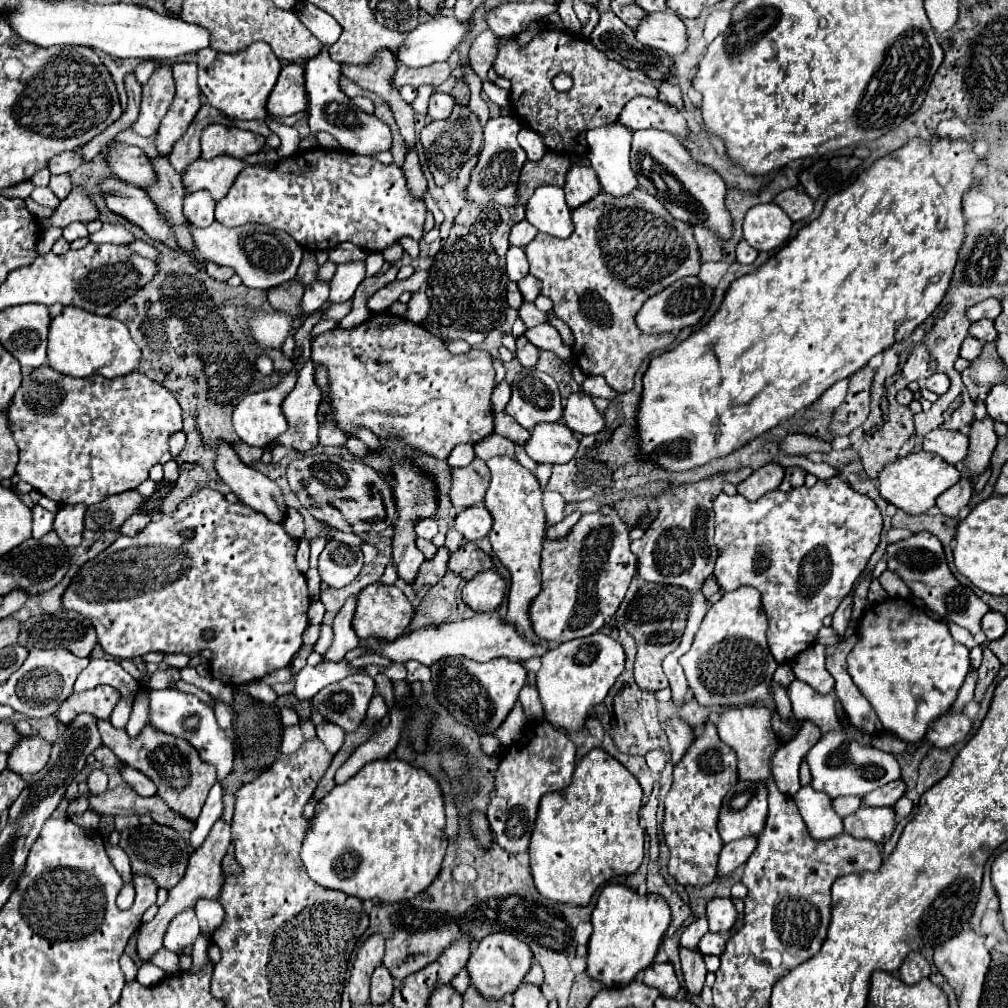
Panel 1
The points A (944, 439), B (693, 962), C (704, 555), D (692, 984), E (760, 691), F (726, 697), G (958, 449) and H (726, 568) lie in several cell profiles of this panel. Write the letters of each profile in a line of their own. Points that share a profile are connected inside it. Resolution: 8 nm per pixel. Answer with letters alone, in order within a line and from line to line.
A G
B D
C
E F
H

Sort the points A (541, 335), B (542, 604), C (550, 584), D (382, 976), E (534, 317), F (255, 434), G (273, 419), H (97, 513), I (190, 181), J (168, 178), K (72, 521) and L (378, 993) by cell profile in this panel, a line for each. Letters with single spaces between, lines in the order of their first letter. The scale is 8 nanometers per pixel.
A
B C
D L
E
F G
H
I
J
K

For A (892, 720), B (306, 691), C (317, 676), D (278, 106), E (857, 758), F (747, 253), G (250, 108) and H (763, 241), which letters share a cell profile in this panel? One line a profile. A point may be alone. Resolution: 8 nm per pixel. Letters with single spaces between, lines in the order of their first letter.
A
B C
D
E
F
G
H

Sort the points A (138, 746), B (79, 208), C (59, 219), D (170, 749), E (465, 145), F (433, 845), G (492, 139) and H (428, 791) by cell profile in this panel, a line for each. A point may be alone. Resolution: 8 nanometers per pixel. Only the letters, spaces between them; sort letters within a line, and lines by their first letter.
A D
B C
E
F H
G

